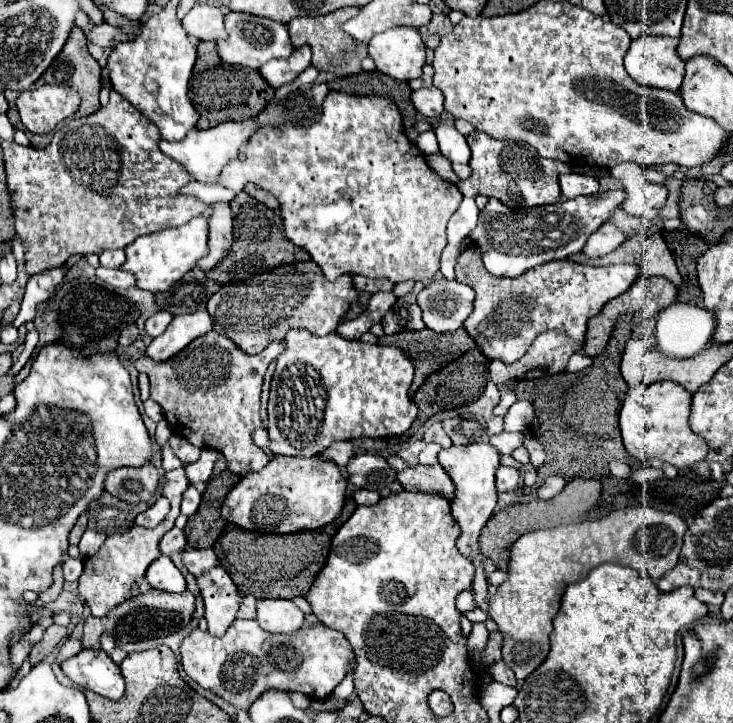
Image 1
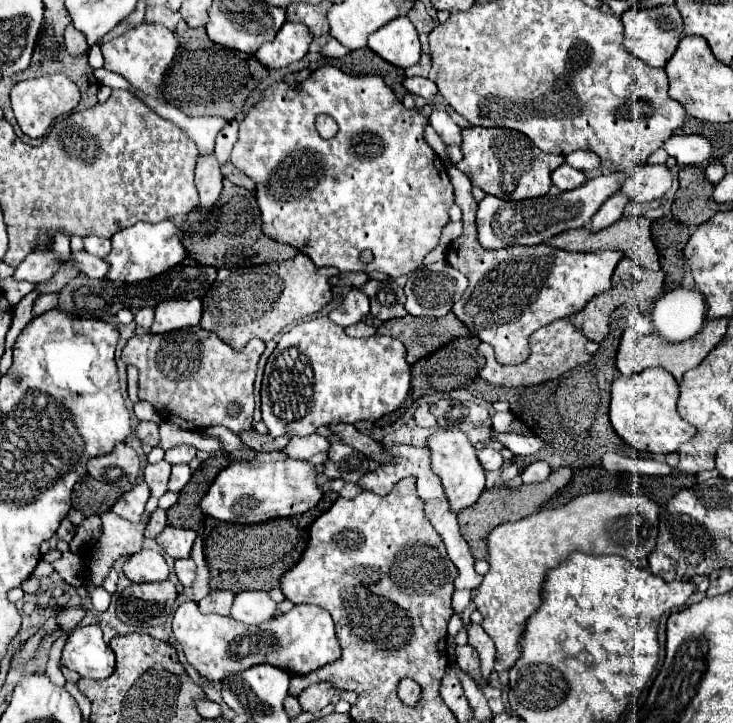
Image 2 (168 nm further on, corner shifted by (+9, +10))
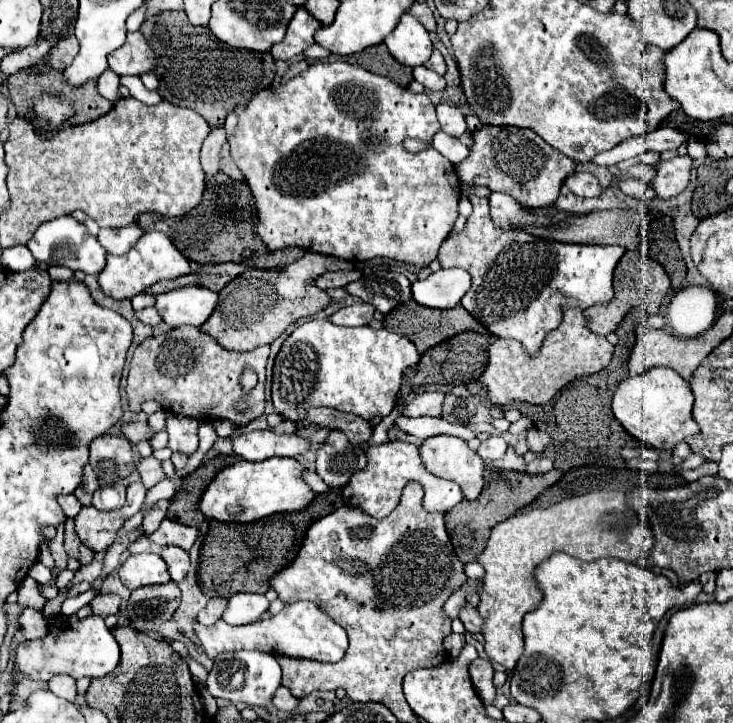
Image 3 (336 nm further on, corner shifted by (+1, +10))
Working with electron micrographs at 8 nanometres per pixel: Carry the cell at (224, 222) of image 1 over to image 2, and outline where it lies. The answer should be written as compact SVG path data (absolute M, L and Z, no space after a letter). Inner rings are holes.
M214 154L198 156L196 162L196 188L200 192L200 206L210 208L222 190L222 174Z

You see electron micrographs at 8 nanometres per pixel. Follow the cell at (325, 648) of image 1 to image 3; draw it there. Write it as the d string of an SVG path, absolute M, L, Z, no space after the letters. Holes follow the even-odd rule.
M314 602L288 604L280 614L264 618L254 624L244 624L244 626L230 626L224 620L218 620L210 626L194 622L194 634L210 660L216 660L216 656L222 652L256 650L256 652L266 652L274 656L308 658L318 662L338 662L340 658L344 658L348 650L346 632Z

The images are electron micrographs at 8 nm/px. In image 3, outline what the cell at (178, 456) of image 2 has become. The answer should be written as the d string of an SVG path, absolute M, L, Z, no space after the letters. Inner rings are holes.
M168 414L166 420L166 432L170 434L168 448L172 452L192 456L198 450L198 426L200 422L194 422L186 416L178 418L176 414Z

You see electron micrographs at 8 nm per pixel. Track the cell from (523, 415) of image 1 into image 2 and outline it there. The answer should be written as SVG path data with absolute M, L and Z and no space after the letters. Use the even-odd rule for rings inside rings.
M498 412L492 416L492 428L496 432L508 432L508 426L512 424L512 420L514 420L512 412Z

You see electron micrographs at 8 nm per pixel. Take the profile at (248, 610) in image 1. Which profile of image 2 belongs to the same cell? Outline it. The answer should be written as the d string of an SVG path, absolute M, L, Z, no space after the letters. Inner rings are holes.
M210 590L210 594L198 602L198 608L200 608L202 614L214 612L214 614L220 614L220 616L228 616L232 602L234 602L234 592L230 592L230 590Z

